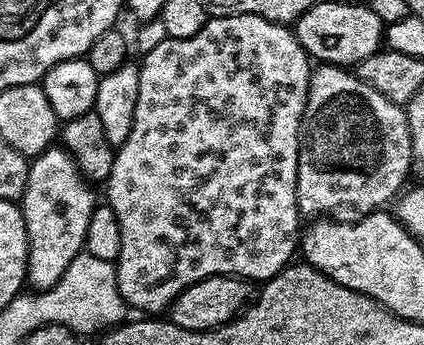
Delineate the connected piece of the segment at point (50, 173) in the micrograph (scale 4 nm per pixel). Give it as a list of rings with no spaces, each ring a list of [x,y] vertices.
[[[61,147],[45,149],[39,157],[30,161],[20,208],[28,243],[25,284],[31,290],[50,289],[58,282],[60,275],[68,271],[68,263],[83,252],[88,223],[96,207],[94,193],[90,189],[93,189],[91,182],[83,177],[73,157]]]

